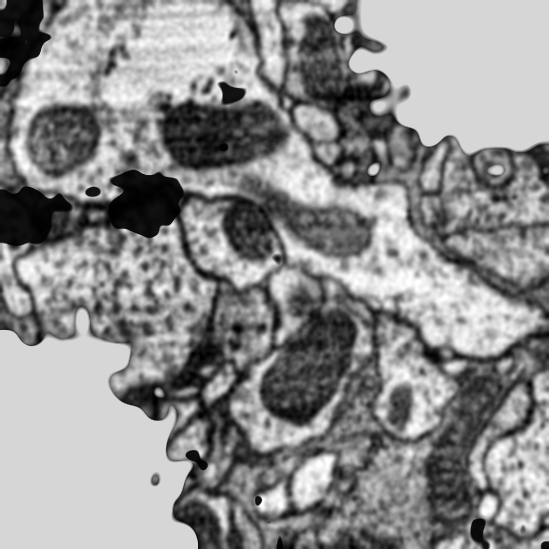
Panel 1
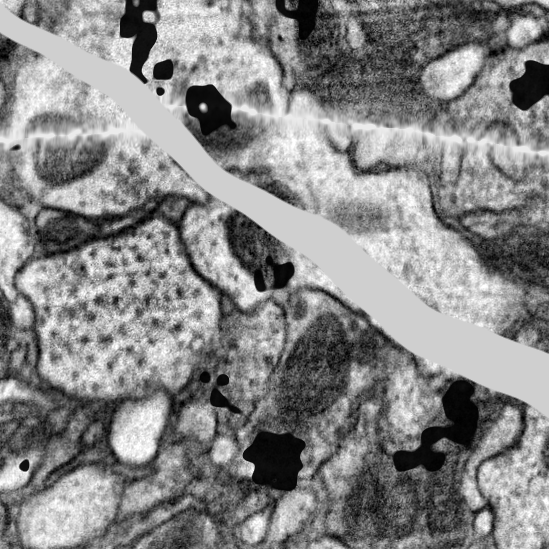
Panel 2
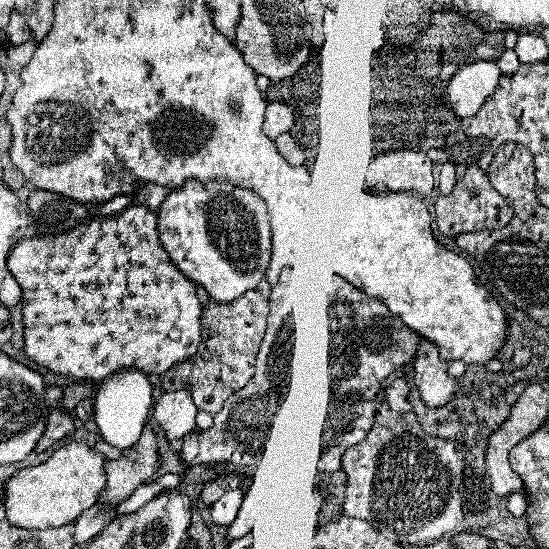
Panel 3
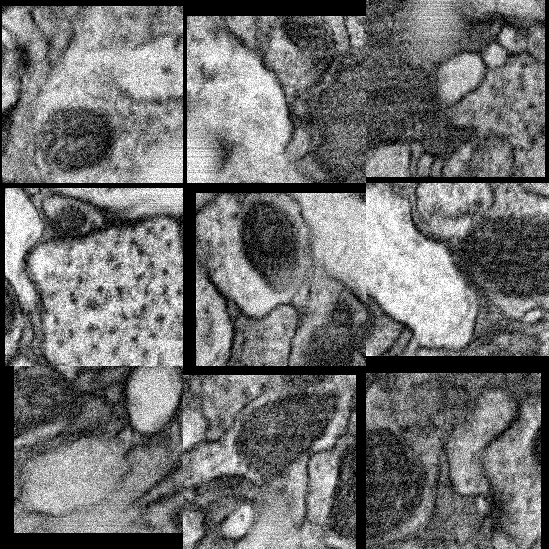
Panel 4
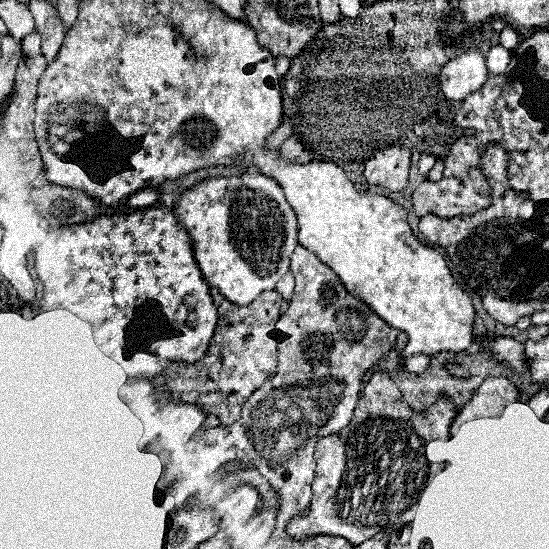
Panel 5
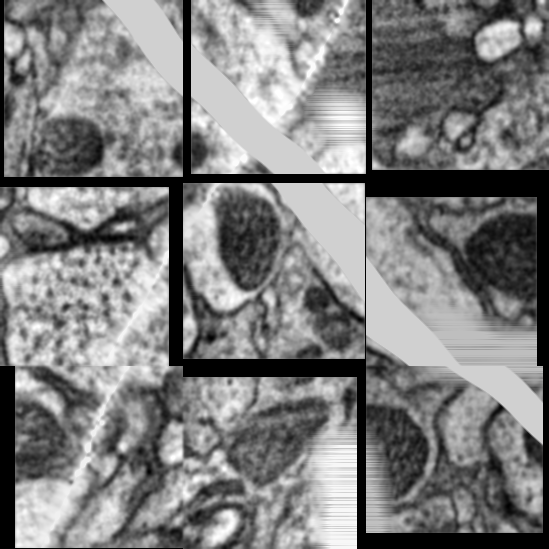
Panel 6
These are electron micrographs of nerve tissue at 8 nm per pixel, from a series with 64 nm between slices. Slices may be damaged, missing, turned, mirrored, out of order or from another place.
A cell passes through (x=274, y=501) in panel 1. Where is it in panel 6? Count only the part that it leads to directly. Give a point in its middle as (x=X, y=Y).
(x=223, y=525)

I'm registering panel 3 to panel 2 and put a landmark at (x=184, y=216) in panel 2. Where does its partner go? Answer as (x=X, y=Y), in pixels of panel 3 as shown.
(x=162, y=204)

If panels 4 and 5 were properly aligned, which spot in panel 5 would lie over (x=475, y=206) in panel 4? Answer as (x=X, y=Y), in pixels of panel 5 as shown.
(x=471, y=211)

